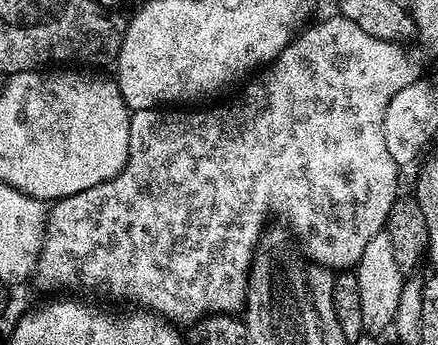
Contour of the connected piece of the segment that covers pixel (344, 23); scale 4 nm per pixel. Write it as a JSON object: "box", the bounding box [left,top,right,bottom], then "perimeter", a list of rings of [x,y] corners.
{"box":[33,16,416,328],"perimeter":[[[342,16],[334,17],[335,18],[327,18],[324,22],[313,23],[314,21],[312,21],[302,32],[296,33],[291,43],[276,56],[274,62],[266,67],[265,73],[267,73],[267,82],[248,81],[246,85],[242,87],[244,90],[241,91],[232,102],[227,102],[224,106],[217,107],[216,110],[203,110],[207,108],[156,108],[154,110],[134,111],[131,116],[131,123],[129,124],[129,156],[127,157],[125,168],[121,172],[117,172],[117,176],[113,180],[105,180],[101,184],[97,184],[97,188],[85,188],[85,192],[77,192],[68,198],[58,199],[58,201],[48,209],[47,230],[43,233],[43,247],[41,248],[39,259],[35,265],[33,282],[36,282],[43,290],[55,290],[51,292],[96,290],[99,294],[112,294],[113,297],[120,298],[123,302],[131,302],[127,304],[134,304],[136,307],[149,310],[152,314],[157,314],[159,317],[167,319],[168,322],[179,328],[184,328],[183,326],[187,325],[187,327],[190,327],[192,324],[206,318],[208,314],[238,315],[247,304],[247,277],[251,271],[251,261],[255,258],[255,248],[259,245],[259,235],[263,233],[265,227],[272,221],[272,219],[270,220],[271,214],[275,217],[275,220],[282,220],[296,235],[298,235],[297,242],[301,247],[302,257],[306,259],[308,263],[326,266],[334,272],[347,272],[354,268],[361,260],[361,252],[365,252],[365,247],[368,246],[369,240],[373,240],[373,236],[380,234],[384,227],[386,227],[389,208],[393,208],[395,199],[400,197],[401,194],[401,190],[399,190],[399,170],[401,170],[401,166],[400,163],[393,160],[393,156],[387,151],[385,132],[383,131],[383,120],[385,118],[389,100],[393,100],[393,96],[397,96],[397,92],[401,92],[401,88],[412,85],[412,83],[416,81],[416,78],[415,66],[407,59],[407,54],[403,51],[404,47],[402,45],[394,42],[386,42],[385,40],[377,40],[373,36],[369,36],[369,32],[357,28],[357,24],[353,24],[353,20],[349,20]]]}

